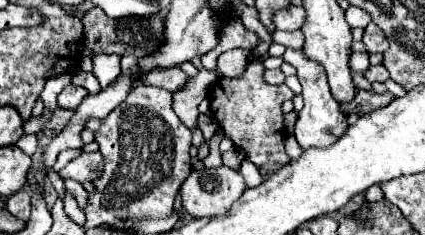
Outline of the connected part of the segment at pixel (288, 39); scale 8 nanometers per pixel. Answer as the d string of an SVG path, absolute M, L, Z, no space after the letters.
M277 30L273 34L273 42L277 44L283 44L287 48L303 48L303 42L305 42L305 36L301 30L293 30L293 32L281 32Z

